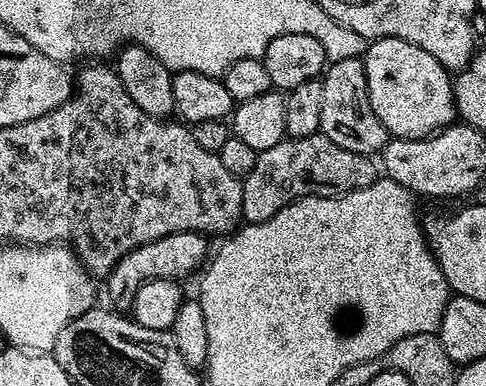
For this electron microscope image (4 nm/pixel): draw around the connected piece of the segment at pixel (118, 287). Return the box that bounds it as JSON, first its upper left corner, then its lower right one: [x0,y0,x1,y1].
[106,231,209,309]

